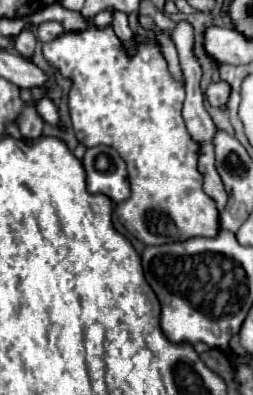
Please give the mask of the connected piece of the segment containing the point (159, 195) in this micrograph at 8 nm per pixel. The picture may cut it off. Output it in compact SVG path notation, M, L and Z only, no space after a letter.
M111 26L105 30L89 28L85 32L61 34L59 38L45 42L43 56L73 82L69 92L69 116L77 140L87 148L99 144L111 146L127 164L131 196L117 204L117 216L125 230L143 244L167 244L193 236L215 236L219 232L219 212L215 202L201 188L203 178L197 172L197 144L191 140L181 118L185 88L171 76L167 62L161 56L161 48L141 40L139 36L137 40L139 52L129 58Z

